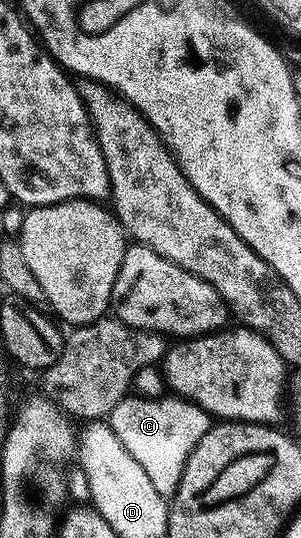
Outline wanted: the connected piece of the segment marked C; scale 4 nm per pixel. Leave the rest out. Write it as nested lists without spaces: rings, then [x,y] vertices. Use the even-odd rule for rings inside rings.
[[[128,395],[117,403],[117,407],[113,407],[109,424],[117,439],[121,439],[125,451],[141,463],[153,487],[157,487],[164,499],[170,499],[175,496],[181,483],[189,455],[208,436],[209,414],[183,395],[167,395],[160,400]]]

